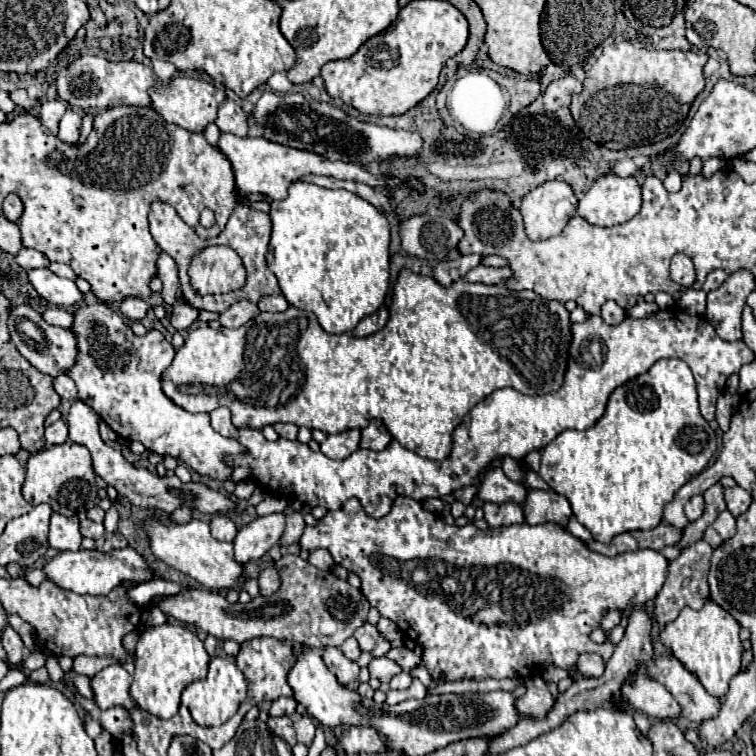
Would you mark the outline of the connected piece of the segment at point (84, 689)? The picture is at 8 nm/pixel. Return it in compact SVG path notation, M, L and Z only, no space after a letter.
M70 669L70 671L66 671L64 673L64 679L62 679L66 685L72 685L72 687L76 687L76 691L82 695L82 697L86 697L86 699L92 699L92 691L90 691L90 685L88 685L88 677L86 675L80 675L80 673L76 673L74 669Z

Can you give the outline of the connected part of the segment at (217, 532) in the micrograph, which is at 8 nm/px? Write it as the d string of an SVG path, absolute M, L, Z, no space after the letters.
M214 515L210 523L210 531L218 541L234 541L236 537L236 525L228 515Z

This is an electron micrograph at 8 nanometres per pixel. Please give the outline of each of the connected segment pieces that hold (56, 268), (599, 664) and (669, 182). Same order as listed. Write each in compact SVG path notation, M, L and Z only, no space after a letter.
M50 263L50 267L48 267L50 271L54 271L58 277L66 277L66 279L72 279L72 281L76 281L76 273L72 271L72 267L70 265L64 265L64 263Z
M584 653L576 663L582 677L598 677L604 671L604 659L598 653Z
M668 171L668 175L666 175L666 179L664 179L664 187L668 189L668 191L678 191L680 189L680 185L682 185L682 175L678 173L678 171Z

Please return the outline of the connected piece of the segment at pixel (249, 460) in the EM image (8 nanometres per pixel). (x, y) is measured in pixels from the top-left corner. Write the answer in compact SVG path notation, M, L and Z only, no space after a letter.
M678 307L664 309L660 311L660 317L646 317L646 319L634 319L634 317L626 317L620 325L612 327L606 325L602 321L602 317L598 315L590 315L584 323L574 323L572 325L572 345L570 345L570 363L568 363L568 371L566 371L566 383L560 387L560 391L556 391L554 395L542 395L542 397L530 397L530 395L522 395L514 389L496 389L494 393L490 393L484 401L480 401L466 417L464 423L456 429L456 437L454 437L454 449L450 453L450 457L446 461L430 461L426 457L420 457L412 451L408 451L406 447L402 447L396 439L392 439L388 443L388 447L384 451L368 451L368 449L358 449L356 453L352 453L348 459L344 461L336 461L336 459L328 459L322 451L312 451L308 445L300 443L300 441L288 441L288 439L278 439L278 441L266 441L260 429L238 429L230 423L230 411L226 407L218 407L212 411L212 427L226 437L236 437L248 453L244 455L236 455L230 457L230 465L238 467L238 465L246 465L252 469L252 479L256 483L260 483L260 487L266 493L274 493L274 495L282 495L288 497L292 495L292 499L304 501L308 507L326 507L328 511L336 511L338 507L342 507L342 503L350 497L358 497L362 501L362 505L366 507L368 515L374 515L376 519L380 519L382 515L386 515L394 503L394 499L398 495L408 495L416 501L424 501L424 499L432 499L432 497L444 497L450 495L466 485L476 485L478 477L482 471L486 471L486 467L498 459L498 457L514 457L514 459L524 459L530 451L534 449L542 449L546 447L546 443L550 443L558 433L566 431L566 429L578 429L584 431L588 427L592 427L606 409L608 397L610 393L624 385L626 381L646 373L658 359L662 357L678 357L682 361L686 361L694 373L694 379L698 383L698 399L700 399L700 413L706 421L714 419L714 411L716 411L716 399L718 395L724 391L726 387L726 379L736 371L740 371L742 365L754 361L754 353L746 347L746 343L738 341L738 343L726 343L724 339L720 339L714 331L714 327L710 327L710 323L704 317L698 315L688 315L684 311L680 311Z

